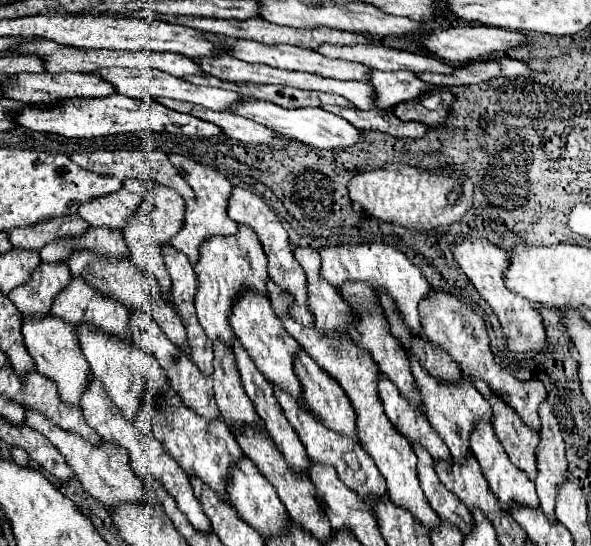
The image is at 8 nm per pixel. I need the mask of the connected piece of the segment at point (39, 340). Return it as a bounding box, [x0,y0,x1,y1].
[23,317,89,407]

